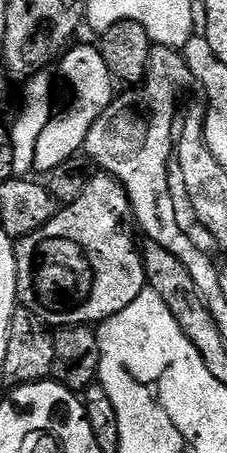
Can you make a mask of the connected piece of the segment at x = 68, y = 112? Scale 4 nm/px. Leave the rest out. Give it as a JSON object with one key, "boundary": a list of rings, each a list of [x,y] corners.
{"boundary":[[[81,44],[70,47],[68,51],[60,57],[61,72],[65,75],[65,80],[69,83],[69,88],[73,91],[74,100],[65,109],[54,111],[53,119],[47,122],[43,134],[39,134],[39,142],[32,145],[33,164],[41,171],[41,174],[48,174],[63,162],[74,159],[84,149],[87,142],[87,134],[95,122],[107,110],[109,104],[114,103],[113,84],[115,77],[110,72],[107,62],[103,62],[103,54],[100,47],[89,44]]]}

